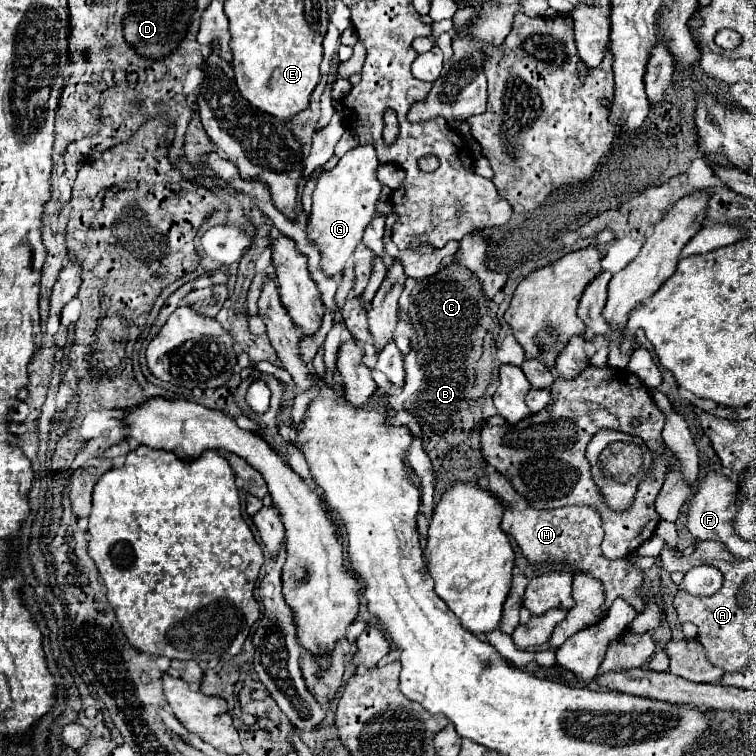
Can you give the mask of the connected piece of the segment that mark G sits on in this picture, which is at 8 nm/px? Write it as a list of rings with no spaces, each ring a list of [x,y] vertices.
[[[356,147],[348,151],[332,171],[322,173],[316,181],[306,233],[308,241],[320,251],[320,269],[326,277],[334,277],[344,271],[350,255],[362,241],[364,229],[376,213],[374,205],[382,189],[382,183],[376,177],[378,165],[374,147]]]

